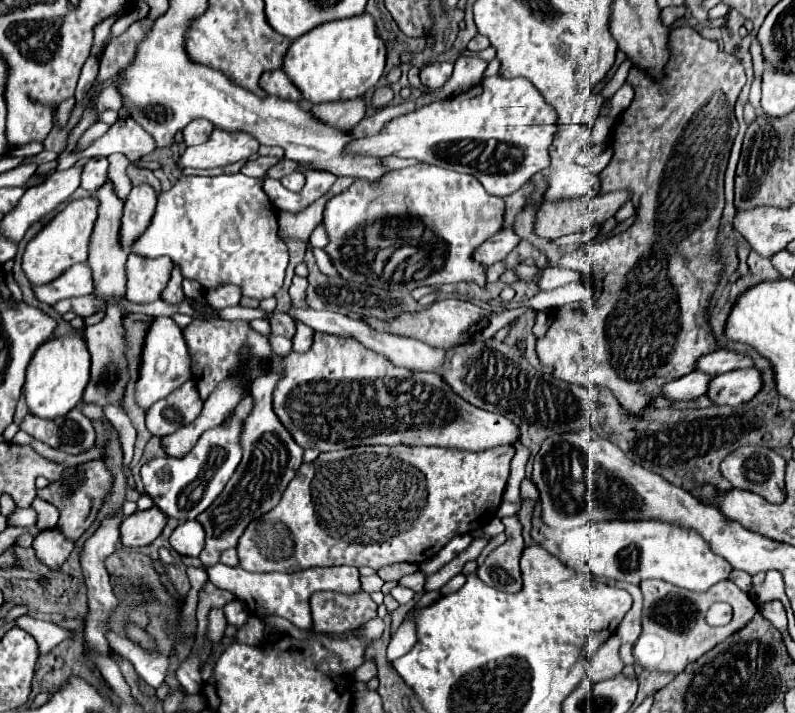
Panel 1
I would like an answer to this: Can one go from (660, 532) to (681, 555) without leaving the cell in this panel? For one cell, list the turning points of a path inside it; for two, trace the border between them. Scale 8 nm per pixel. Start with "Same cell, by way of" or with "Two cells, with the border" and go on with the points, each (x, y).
Same cell, by way of (668, 548)

